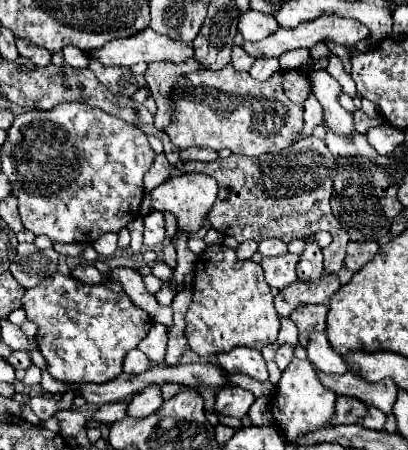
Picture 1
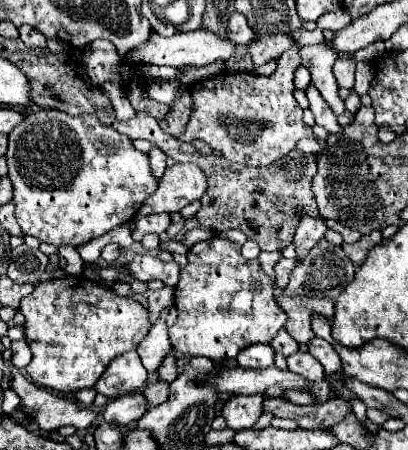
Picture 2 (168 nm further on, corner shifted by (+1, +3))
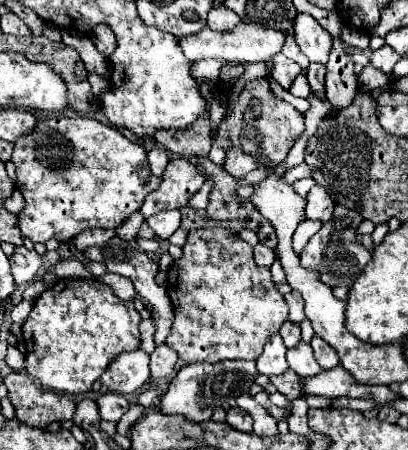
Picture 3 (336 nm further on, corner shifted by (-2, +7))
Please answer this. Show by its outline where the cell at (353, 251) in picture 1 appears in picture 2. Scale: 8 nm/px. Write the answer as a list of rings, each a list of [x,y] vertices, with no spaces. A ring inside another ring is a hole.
[[[371,232],[371,234],[363,236],[363,238],[361,238],[359,242],[355,242],[355,244],[343,244],[343,250],[345,250],[347,256],[351,256],[351,260],[355,260],[357,266],[361,266],[361,264],[365,262],[365,258],[367,258],[369,250],[371,250],[375,244],[379,244],[379,240],[381,240],[381,232]]]

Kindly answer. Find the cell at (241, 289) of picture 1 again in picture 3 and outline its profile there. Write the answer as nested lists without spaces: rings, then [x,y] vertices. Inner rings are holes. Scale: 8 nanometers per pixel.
[[[226,228],[192,230],[184,244],[184,256],[168,272],[168,296],[174,306],[174,324],[166,344],[178,352],[184,362],[222,362],[222,360],[256,360],[266,340],[288,320],[284,296],[272,282],[270,268],[258,266],[252,258],[252,246]]]

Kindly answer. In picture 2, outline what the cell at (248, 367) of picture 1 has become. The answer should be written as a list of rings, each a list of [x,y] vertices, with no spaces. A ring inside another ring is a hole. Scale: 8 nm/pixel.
[[[251,344],[245,350],[239,352],[237,356],[237,364],[241,368],[271,368],[275,362],[275,350],[271,348],[271,344]]]

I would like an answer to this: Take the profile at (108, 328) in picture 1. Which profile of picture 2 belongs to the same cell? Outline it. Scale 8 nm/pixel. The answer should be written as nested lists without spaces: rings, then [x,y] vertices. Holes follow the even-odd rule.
[[[65,276],[55,282],[37,284],[33,292],[21,300],[19,312],[25,316],[25,340],[33,352],[33,360],[25,366],[25,374],[37,386],[51,388],[61,394],[73,394],[81,388],[91,388],[115,356],[135,350],[149,332],[147,308],[143,308],[131,296],[121,298],[113,290],[103,288],[85,276]]]

